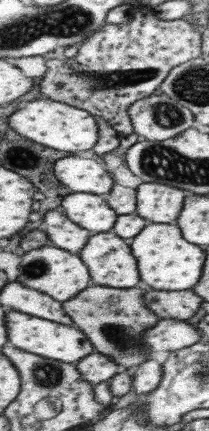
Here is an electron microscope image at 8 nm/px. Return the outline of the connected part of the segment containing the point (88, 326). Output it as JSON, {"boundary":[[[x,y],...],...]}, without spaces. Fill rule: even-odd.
{"boundary":[[[103,285],[89,287],[83,291],[75,301],[63,303],[67,305],[67,313],[71,313],[73,321],[89,335],[91,341],[95,341],[99,353],[109,355],[119,365],[125,367],[135,367],[150,359],[145,357],[143,349],[143,335],[147,329],[153,329],[161,321],[161,316],[155,314],[145,303],[145,291],[135,287],[135,289],[111,289]]]}

